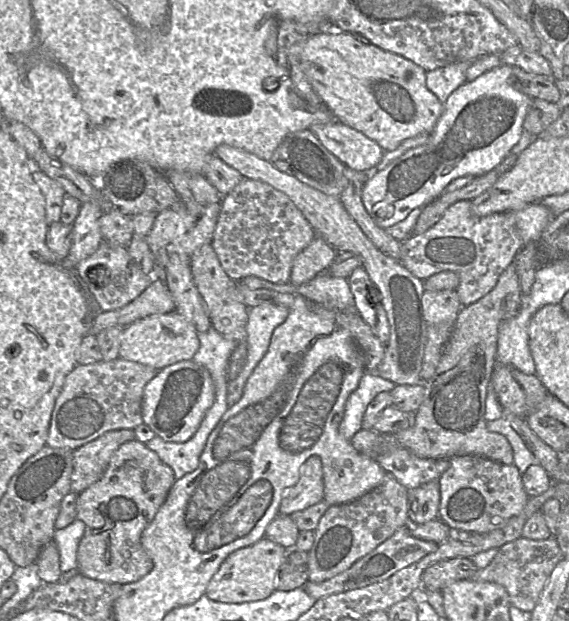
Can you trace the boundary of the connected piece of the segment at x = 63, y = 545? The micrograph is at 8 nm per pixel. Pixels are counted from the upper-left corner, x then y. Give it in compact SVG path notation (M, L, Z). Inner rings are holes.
M78 519L65 528L54 532L52 541L59 551L60 570L62 573L78 568L77 549L84 532L85 524Z

